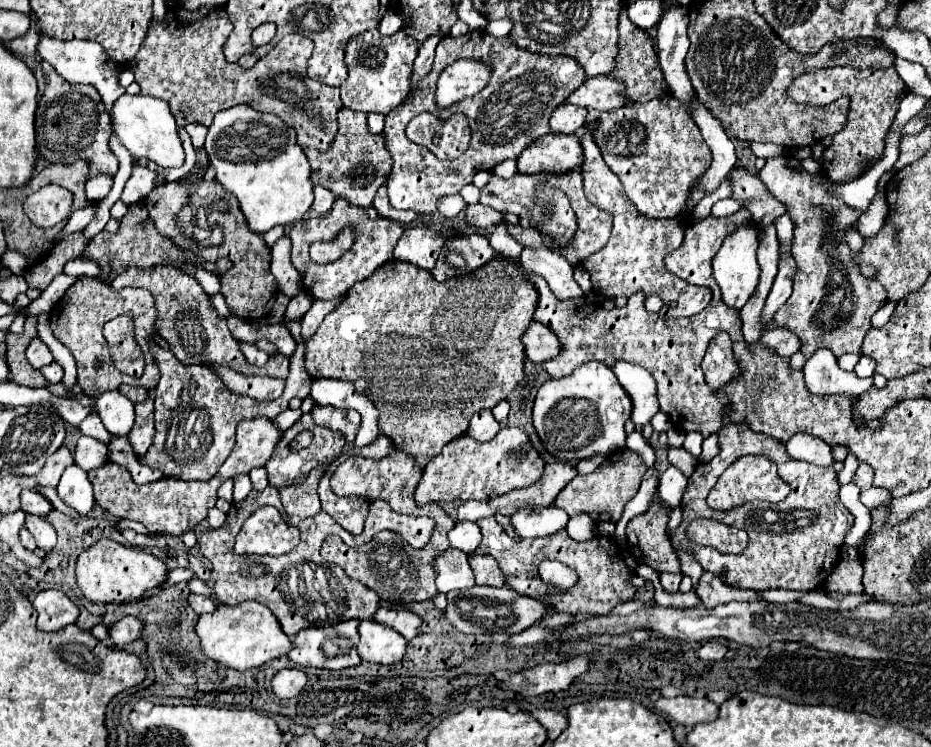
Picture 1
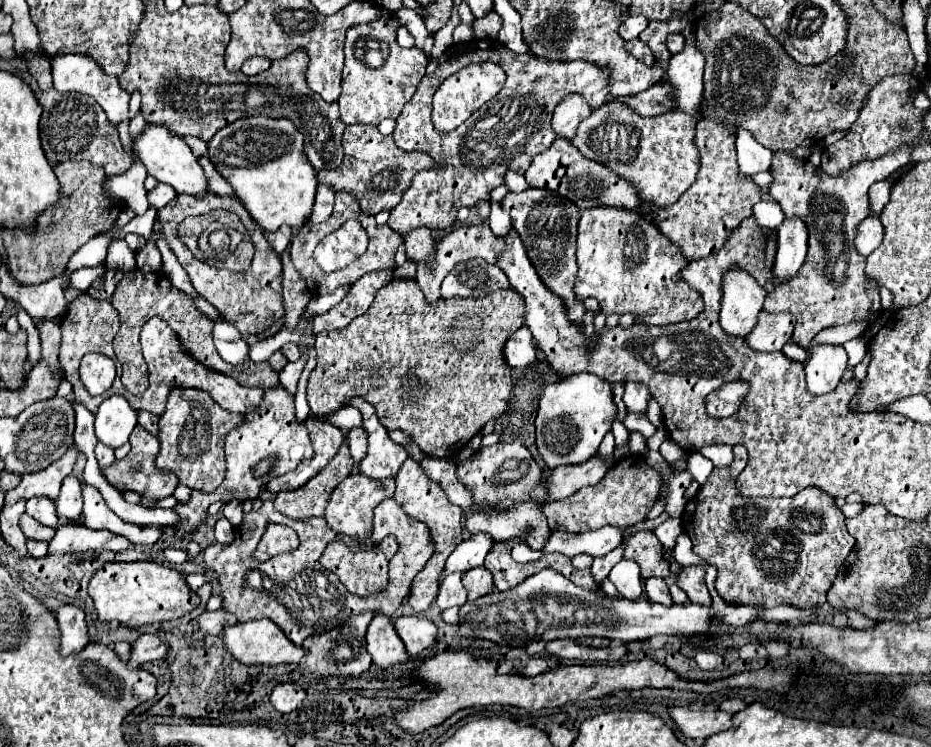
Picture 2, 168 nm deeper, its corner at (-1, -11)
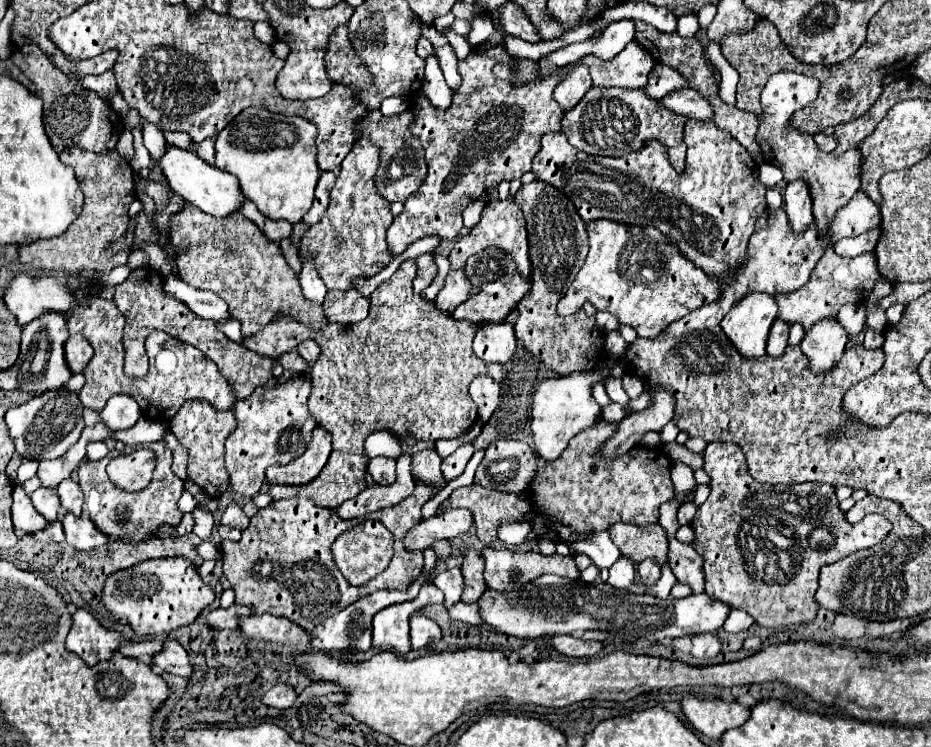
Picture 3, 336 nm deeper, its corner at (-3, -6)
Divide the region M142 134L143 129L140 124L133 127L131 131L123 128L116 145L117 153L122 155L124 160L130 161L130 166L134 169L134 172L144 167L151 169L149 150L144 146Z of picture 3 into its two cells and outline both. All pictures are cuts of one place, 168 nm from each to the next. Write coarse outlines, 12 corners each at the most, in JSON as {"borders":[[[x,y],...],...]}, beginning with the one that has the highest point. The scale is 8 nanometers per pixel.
{"borders":[[[135,126],[133,157],[130,166],[134,172],[140,168],[151,169],[149,150],[143,142],[143,129]],[[123,128],[116,145],[117,153],[130,161],[134,155],[133,138]]]}

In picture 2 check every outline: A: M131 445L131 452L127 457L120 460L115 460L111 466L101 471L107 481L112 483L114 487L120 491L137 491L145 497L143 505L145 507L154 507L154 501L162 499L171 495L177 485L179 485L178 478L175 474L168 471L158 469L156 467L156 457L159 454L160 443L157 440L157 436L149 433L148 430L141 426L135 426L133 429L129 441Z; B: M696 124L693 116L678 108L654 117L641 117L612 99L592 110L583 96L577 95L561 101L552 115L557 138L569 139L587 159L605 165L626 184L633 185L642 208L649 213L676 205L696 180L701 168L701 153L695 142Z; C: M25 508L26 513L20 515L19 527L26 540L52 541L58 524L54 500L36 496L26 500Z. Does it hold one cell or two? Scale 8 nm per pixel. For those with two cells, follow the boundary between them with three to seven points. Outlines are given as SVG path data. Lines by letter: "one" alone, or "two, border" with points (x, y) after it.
A: one
B: two, border (592, 110), (578, 125), (576, 132), (570, 140)
C: two, border (26, 514), (29, 514), (42, 524), (55, 528)

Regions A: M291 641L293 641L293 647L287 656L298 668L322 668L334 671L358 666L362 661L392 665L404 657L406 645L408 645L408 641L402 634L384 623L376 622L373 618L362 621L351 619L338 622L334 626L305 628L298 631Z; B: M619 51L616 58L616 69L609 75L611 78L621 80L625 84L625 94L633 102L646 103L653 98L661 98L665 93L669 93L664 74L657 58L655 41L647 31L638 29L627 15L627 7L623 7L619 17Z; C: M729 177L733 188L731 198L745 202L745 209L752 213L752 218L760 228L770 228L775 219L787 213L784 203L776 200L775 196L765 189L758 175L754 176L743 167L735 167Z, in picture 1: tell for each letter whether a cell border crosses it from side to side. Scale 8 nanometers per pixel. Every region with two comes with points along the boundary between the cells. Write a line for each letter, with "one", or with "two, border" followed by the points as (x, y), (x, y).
A: two, border (359, 621), (356, 628), (358, 632), (356, 651), (363, 660)
B: one
C: one

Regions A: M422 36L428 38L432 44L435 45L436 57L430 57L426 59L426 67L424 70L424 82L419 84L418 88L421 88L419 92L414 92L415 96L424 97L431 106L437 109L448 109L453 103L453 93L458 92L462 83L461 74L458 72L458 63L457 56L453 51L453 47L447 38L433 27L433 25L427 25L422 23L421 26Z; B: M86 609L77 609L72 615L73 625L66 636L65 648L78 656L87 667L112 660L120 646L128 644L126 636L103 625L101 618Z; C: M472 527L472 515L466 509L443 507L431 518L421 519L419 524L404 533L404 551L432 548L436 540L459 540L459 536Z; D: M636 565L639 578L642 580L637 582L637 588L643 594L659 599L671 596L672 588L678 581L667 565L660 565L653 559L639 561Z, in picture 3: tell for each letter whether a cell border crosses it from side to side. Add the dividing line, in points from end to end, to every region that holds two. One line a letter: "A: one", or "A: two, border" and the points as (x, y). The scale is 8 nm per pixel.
A: two, border (437, 57), (446, 84), (453, 92)
B: one
C: one
D: two, border (662, 565), (660, 576), (653, 584), (641, 581)

